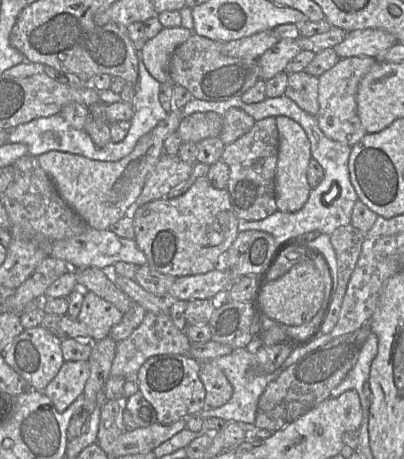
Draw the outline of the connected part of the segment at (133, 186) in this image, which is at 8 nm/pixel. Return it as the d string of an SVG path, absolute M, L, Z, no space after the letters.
M176 108L171 110L163 121L137 141L129 155L116 162L96 161L61 151L49 151L36 158L40 167L52 180L60 197L90 228L109 230L112 224L127 216L133 209L133 204L140 195L147 177L163 154L165 139L171 134L177 133L182 118L181 110Z

